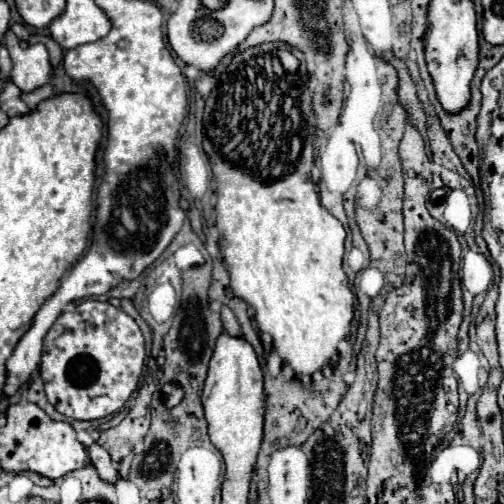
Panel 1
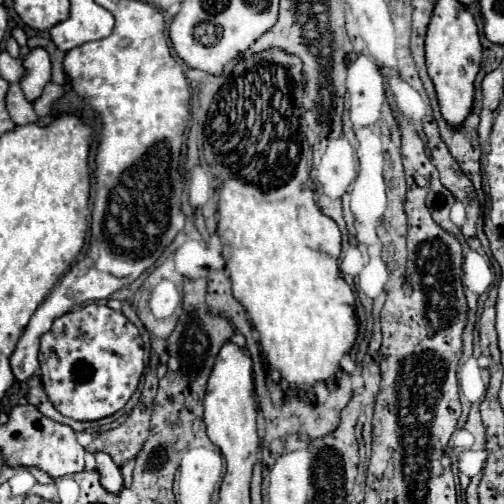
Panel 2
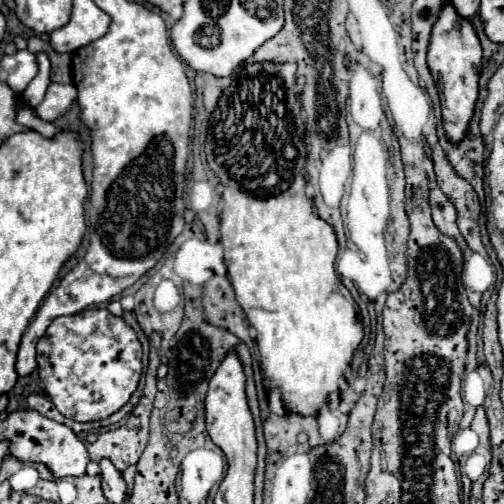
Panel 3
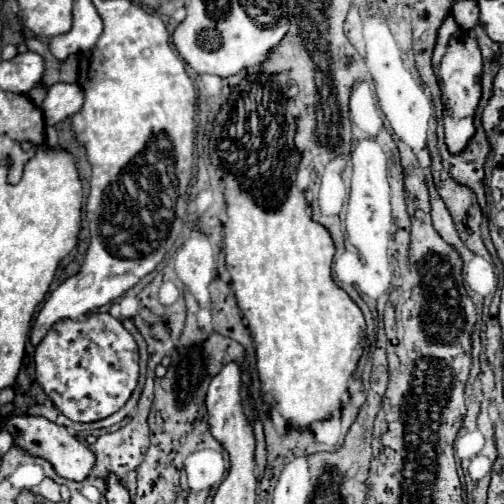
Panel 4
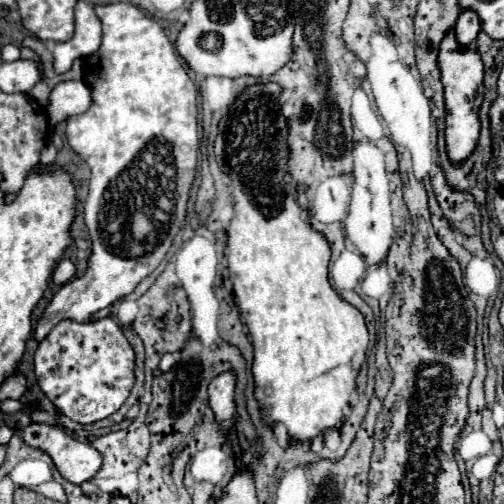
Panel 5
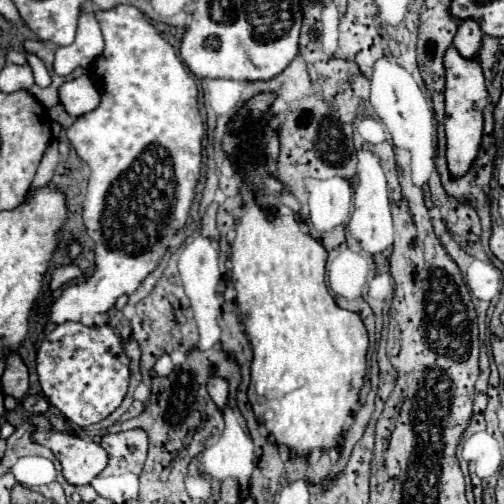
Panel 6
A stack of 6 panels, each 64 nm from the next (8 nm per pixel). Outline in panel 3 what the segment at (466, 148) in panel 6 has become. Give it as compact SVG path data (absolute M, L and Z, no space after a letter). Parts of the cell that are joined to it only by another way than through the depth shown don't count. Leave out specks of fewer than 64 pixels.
M448 2L438 22L432 30L432 40L428 48L428 68L436 80L440 100L442 100L442 118L444 132L452 144L464 140L468 134L468 124L474 114L474 106L478 100L478 76L482 70L482 48L472 24L456 14L452 4Z

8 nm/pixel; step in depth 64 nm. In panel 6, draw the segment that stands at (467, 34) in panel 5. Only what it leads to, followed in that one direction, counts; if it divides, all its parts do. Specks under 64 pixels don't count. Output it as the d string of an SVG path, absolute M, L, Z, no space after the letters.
M462 20L454 38L454 48L458 50L458 54L466 60L472 60L478 56L480 48L482 48L482 30L474 20Z

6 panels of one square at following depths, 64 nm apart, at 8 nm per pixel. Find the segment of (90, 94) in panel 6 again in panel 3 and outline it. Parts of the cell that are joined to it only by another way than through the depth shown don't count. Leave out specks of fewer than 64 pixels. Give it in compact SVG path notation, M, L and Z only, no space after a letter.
M50 84L46 98L36 108L36 114L46 122L54 122L56 118L64 116L72 108L74 102L76 102L74 84Z

